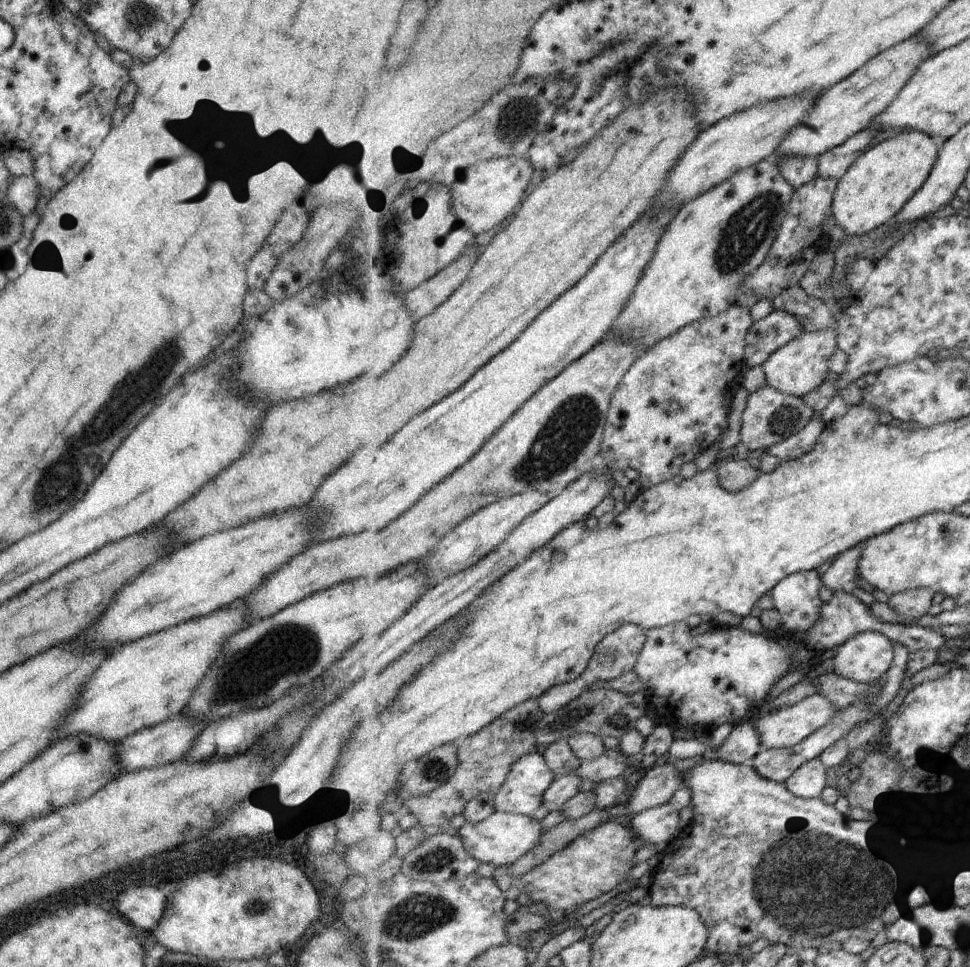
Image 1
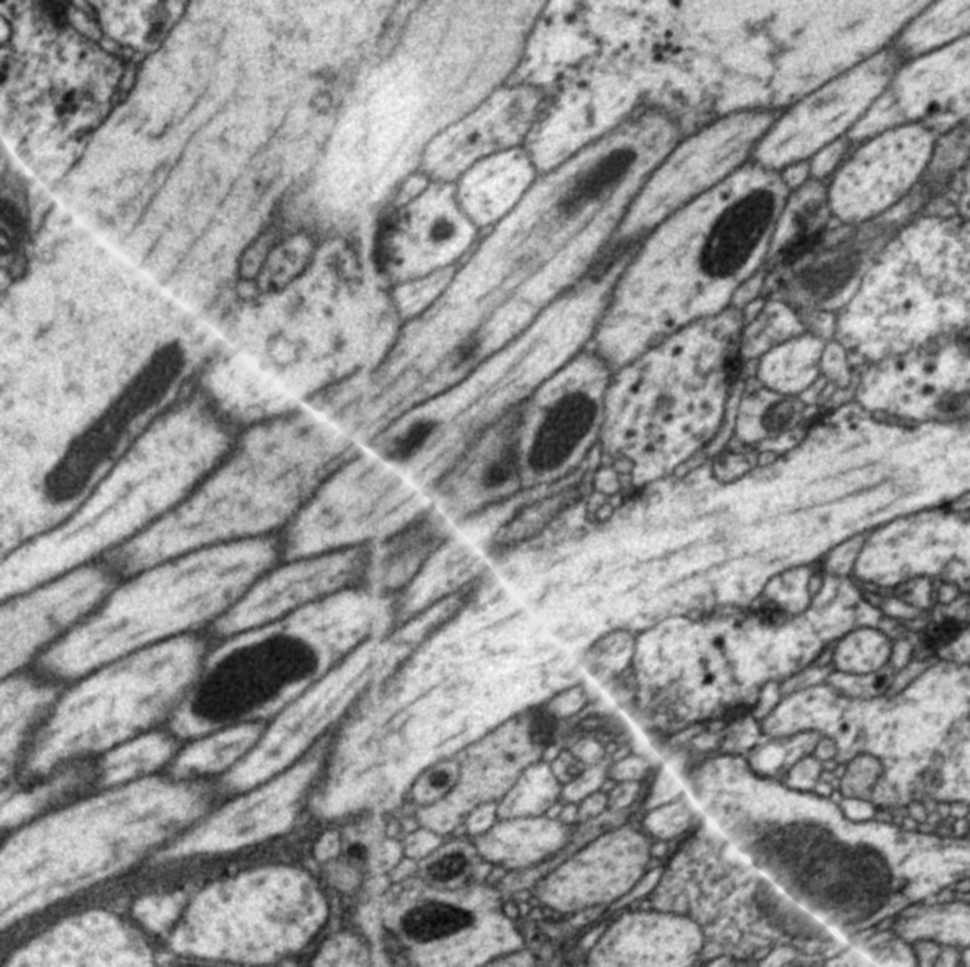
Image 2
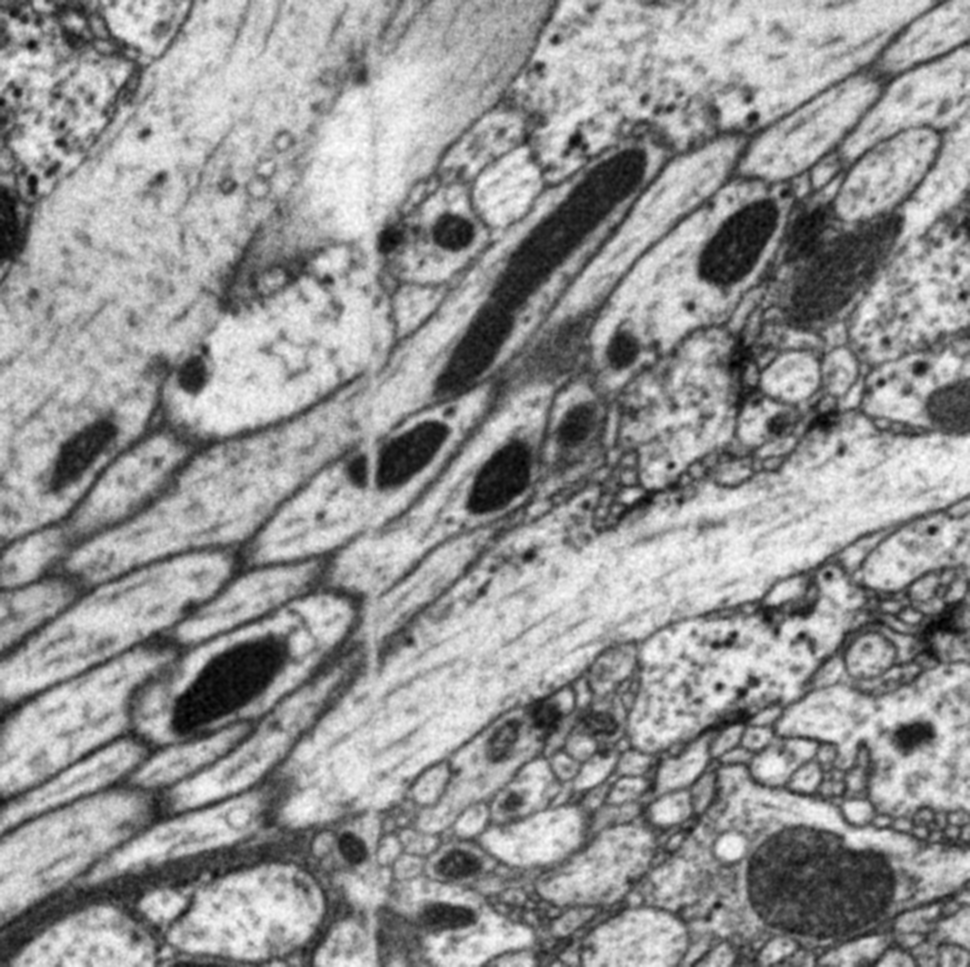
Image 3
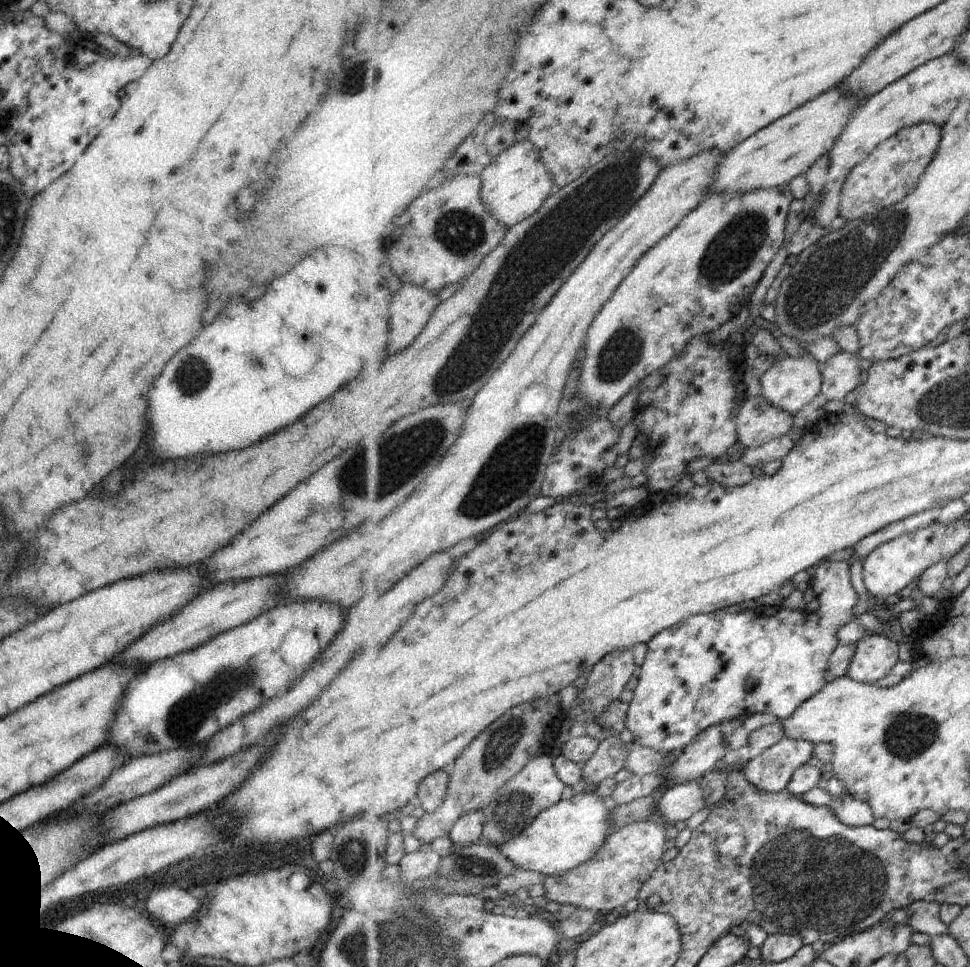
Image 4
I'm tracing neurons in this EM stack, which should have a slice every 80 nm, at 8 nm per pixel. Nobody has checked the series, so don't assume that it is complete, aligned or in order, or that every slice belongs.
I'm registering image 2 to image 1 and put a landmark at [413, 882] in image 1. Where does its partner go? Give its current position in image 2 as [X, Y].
[418, 887]

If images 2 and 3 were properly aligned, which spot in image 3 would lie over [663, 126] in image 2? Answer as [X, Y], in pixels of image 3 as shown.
[668, 131]

